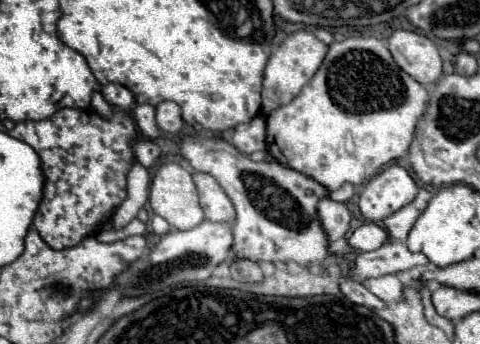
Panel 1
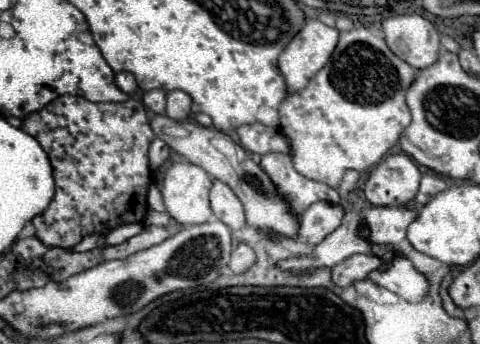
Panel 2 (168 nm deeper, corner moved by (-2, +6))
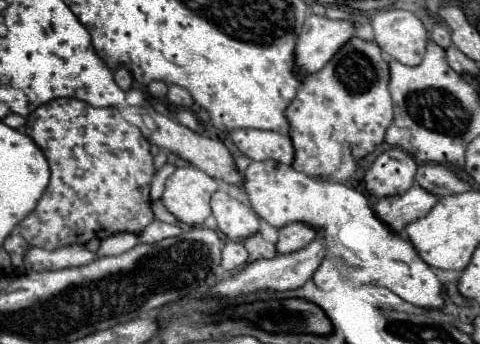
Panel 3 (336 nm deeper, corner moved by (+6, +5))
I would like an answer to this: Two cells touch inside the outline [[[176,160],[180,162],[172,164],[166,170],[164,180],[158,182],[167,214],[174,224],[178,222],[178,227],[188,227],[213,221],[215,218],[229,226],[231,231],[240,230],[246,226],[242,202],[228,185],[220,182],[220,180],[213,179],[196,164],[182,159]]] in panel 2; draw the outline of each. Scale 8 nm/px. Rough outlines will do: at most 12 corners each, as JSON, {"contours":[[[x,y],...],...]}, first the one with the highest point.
{"contours":[[[176,159],[159,180],[178,227],[213,221],[213,177]],[[212,180],[213,217],[231,231],[246,226],[242,202],[224,182]]]}

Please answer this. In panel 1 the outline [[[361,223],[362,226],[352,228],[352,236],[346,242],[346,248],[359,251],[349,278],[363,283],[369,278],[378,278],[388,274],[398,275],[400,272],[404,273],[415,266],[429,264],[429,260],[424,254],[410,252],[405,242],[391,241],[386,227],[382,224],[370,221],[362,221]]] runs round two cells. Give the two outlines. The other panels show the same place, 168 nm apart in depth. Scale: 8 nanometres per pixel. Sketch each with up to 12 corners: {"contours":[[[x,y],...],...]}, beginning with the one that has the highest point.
{"contours":[[[370,221],[352,228],[346,248],[373,252],[391,241],[386,227]],[[389,241],[378,250],[357,254],[348,277],[398,275],[428,264],[405,242]]]}

